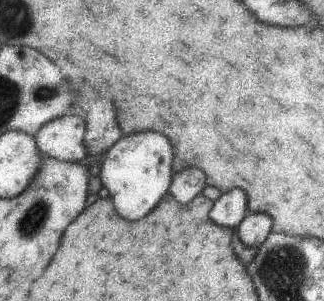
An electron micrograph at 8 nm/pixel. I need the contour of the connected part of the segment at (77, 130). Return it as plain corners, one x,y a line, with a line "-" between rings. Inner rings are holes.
65,114
45,122
33,137
42,155
74,163
88,155
82,144
84,129
82,118

